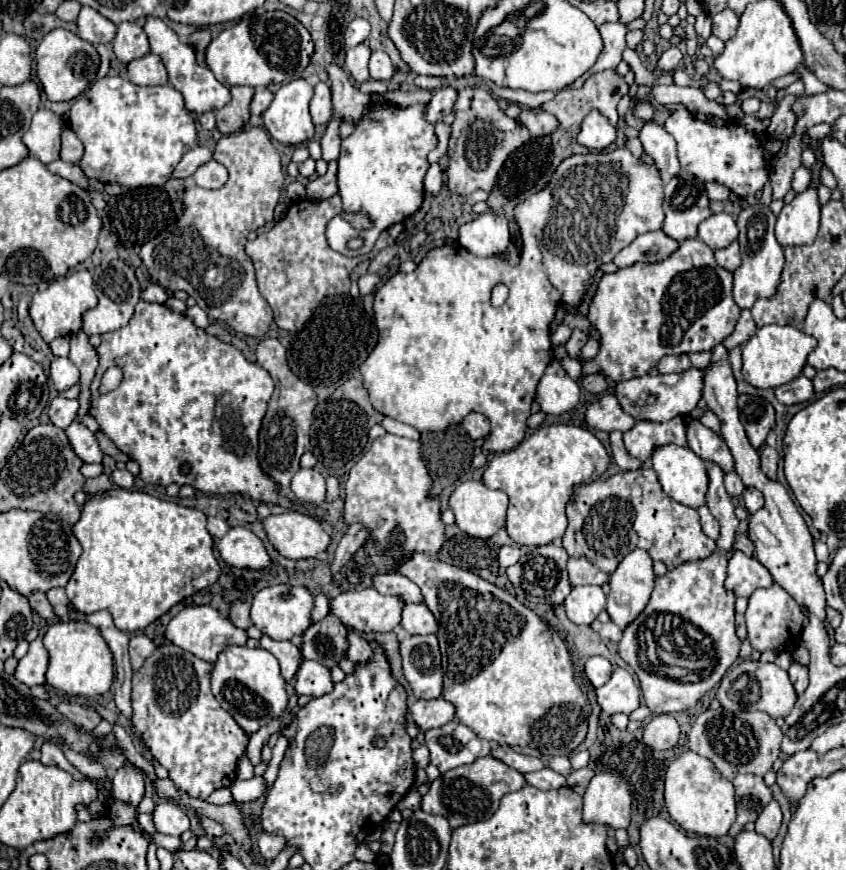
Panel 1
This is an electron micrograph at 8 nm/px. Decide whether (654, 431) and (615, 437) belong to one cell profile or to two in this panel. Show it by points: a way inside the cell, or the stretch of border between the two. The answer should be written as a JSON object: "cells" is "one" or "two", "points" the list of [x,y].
{"cells":"two","points":[[623,433],[624,446],[626,446],[628,452],[630,452],[632,456],[640,458],[640,460],[643,460],[646,464]]}

